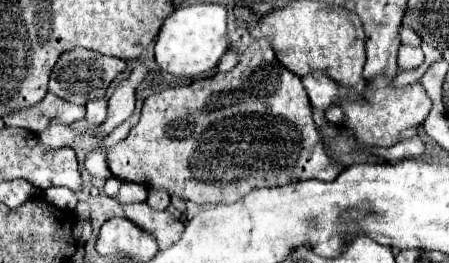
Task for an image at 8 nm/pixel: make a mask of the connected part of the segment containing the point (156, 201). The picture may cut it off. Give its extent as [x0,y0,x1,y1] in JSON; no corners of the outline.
[146,188,170,210]

